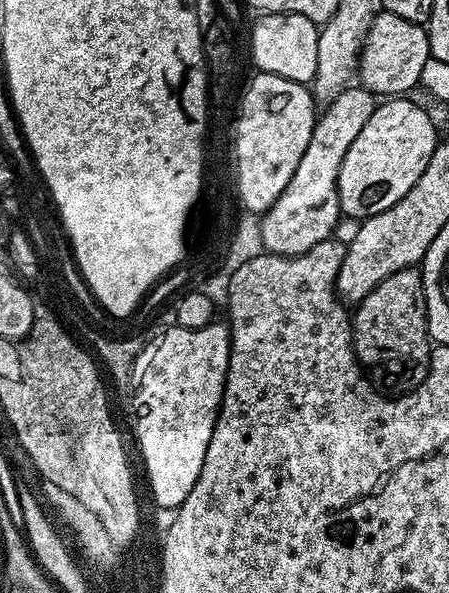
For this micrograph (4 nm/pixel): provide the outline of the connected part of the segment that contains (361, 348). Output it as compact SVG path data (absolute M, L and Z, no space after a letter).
M419 267L400 269L382 280L371 292L357 303L352 314L352 348L356 351L356 360L370 375L371 381L381 391L392 396L409 394L410 391L426 380L428 359L430 357L430 335L428 316L425 312L424 277Z

